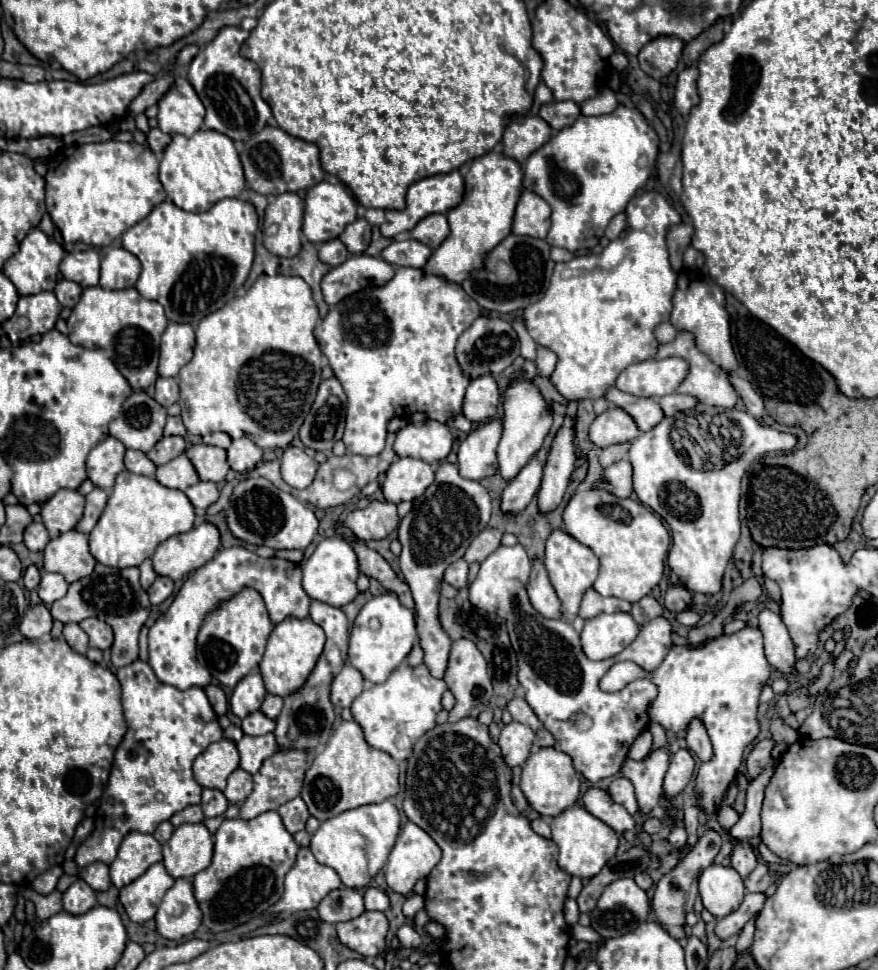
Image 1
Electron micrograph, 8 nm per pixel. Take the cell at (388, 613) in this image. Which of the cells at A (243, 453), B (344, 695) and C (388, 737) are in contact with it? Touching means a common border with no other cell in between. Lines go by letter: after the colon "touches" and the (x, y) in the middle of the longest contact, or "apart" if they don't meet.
A: apart
B: touches (357, 670)
C: touches (388, 677)

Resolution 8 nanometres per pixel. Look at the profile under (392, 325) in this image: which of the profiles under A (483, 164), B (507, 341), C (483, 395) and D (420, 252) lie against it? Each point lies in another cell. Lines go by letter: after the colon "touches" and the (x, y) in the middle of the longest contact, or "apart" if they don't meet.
A: touches (440, 277)
B: touches (455, 350)
C: touches (464, 396)
D: touches (409, 266)

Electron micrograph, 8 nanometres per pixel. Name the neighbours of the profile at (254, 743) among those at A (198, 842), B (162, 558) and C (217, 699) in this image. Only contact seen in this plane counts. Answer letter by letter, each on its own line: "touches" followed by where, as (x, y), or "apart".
A: apart
B: apart
C: apart

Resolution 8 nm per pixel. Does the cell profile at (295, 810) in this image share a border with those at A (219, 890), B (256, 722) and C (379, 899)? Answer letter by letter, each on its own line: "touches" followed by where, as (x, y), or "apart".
A: touches (282, 823)
B: apart
C: apart

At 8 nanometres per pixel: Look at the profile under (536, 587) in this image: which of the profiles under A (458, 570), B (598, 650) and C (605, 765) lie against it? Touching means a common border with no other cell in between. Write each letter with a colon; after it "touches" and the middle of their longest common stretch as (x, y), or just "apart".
A: apart
B: apart
C: touches (530, 599)

